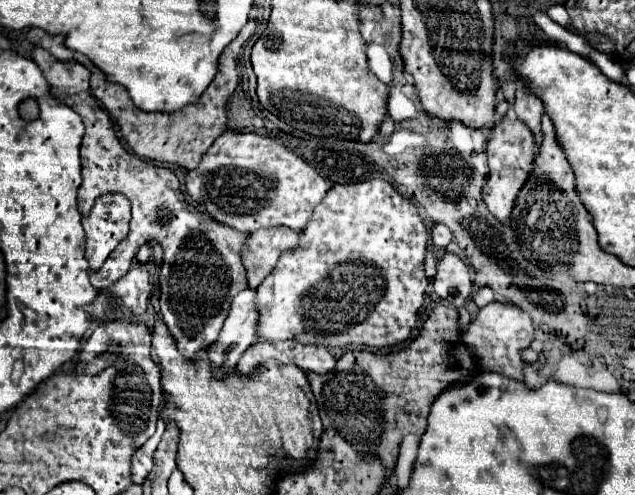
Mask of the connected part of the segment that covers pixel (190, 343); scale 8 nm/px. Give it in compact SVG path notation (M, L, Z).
M73 59L69 61L69 107L79 113L85 123L85 137L81 143L83 183L79 187L81 215L87 215L93 201L103 193L123 193L133 205L131 231L127 239L123 239L107 257L101 271L93 275L89 271L89 279L97 291L111 287L117 279L121 279L121 275L125 275L125 271L129 271L137 249L143 243L157 239L163 247L163 263L159 271L163 323L177 341L181 355L195 361L197 353L207 349L219 337L233 297L247 287L245 267L241 263L245 235L197 211L187 193L181 191L173 171L155 167L123 149L109 115L89 91L89 69Z

